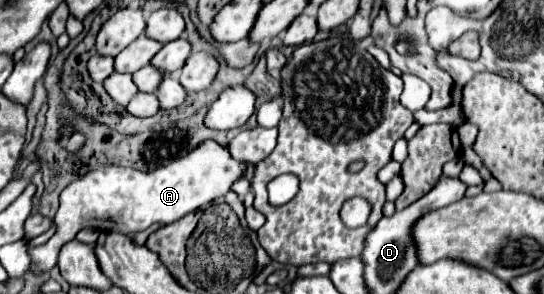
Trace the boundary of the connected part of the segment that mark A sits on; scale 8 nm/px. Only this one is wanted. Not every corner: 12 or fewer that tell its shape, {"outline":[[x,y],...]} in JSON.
{"outline":[[214,140],[154,172],[106,166],[60,194],[48,272],[82,228],[146,230],[224,196],[246,164]]}

